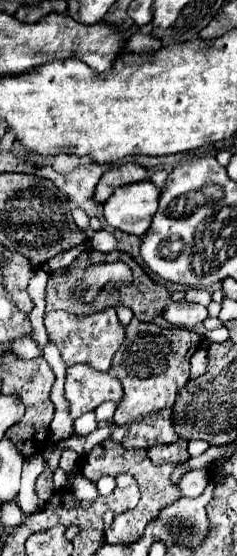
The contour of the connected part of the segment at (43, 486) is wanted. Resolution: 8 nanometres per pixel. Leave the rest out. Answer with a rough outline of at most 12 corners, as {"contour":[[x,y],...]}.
{"contour":[[46,465],[36,479],[36,495],[48,501],[54,493],[52,469]]}

